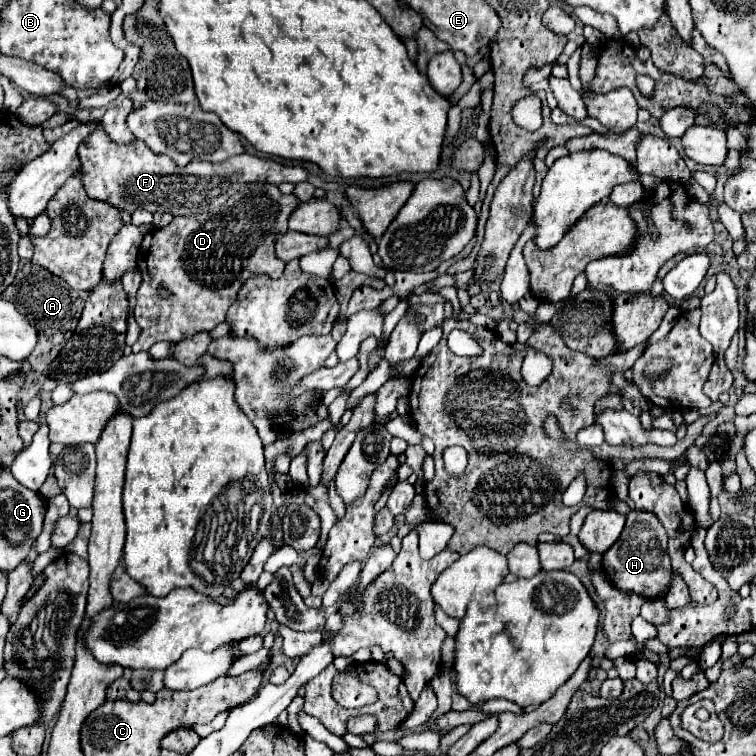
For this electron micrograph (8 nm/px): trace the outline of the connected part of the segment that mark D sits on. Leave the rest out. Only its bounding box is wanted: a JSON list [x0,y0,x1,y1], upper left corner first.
[133,184,301,350]

